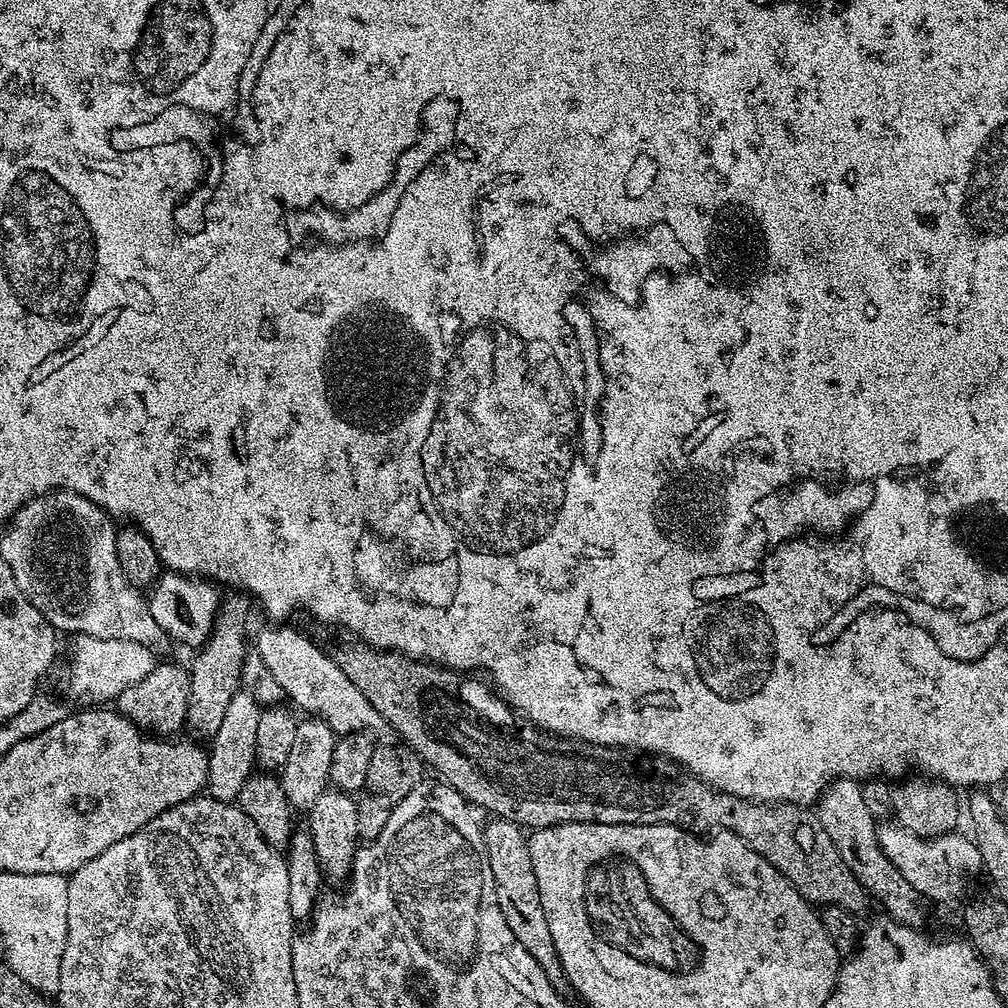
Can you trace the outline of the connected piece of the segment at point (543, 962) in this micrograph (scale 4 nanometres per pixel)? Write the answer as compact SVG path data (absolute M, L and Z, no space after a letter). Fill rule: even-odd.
M492 818L489 821L489 824L485 823L482 828L482 843L486 858L490 862L490 874L494 874L494 890L498 898L498 906L502 910L502 918L506 918L506 926L510 926L514 938L518 938L518 942L522 942L526 954L530 954L530 958L534 958L534 962L538 962L538 966L542 966L546 978L550 978L550 982L555 986L556 991L561 994L567 993L569 991L568 979L564 976L562 962L558 962L554 942L550 938L550 930L546 926L546 916L542 910L540 895L538 894L538 882L534 878L534 866L528 853L528 841L525 833L519 824L509 820Z

